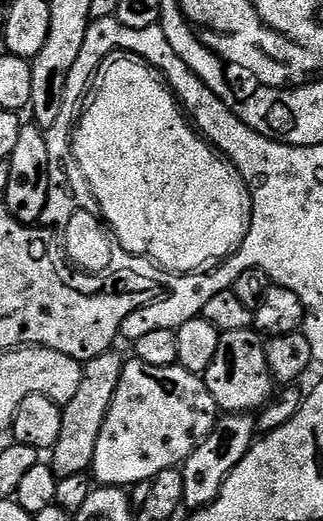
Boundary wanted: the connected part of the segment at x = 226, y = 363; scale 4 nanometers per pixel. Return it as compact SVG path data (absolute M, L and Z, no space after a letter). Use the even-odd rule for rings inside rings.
M254 328L220 334L218 351L202 376L210 395L214 395L217 410L224 413L252 415L263 410L274 397L274 378L266 359L266 341Z

